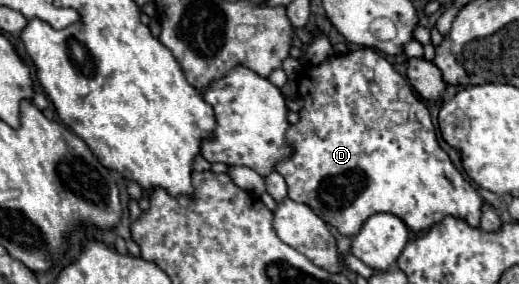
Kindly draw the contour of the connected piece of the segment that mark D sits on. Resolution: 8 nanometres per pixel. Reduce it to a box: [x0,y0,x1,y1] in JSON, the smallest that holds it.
[276,49,482,237]

